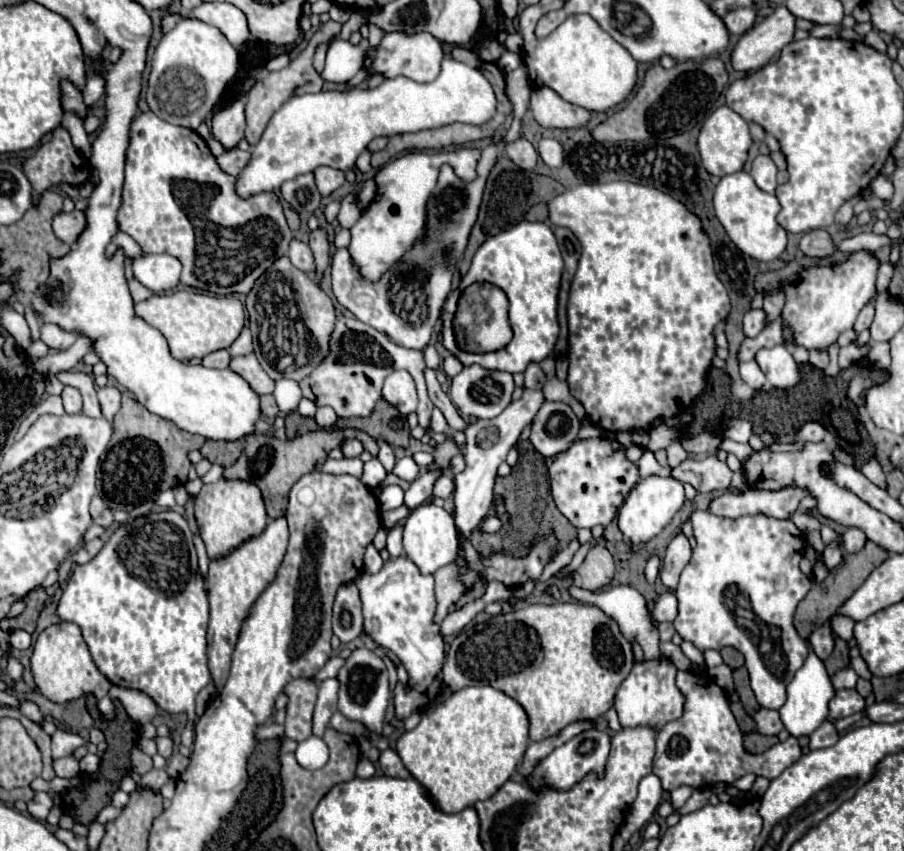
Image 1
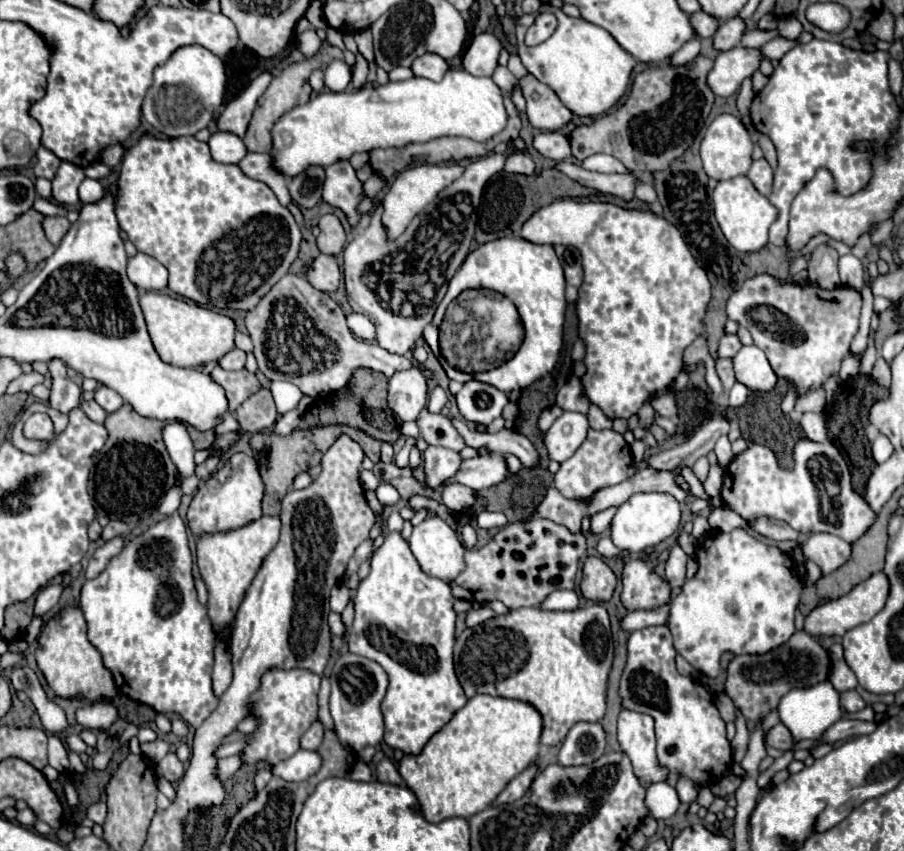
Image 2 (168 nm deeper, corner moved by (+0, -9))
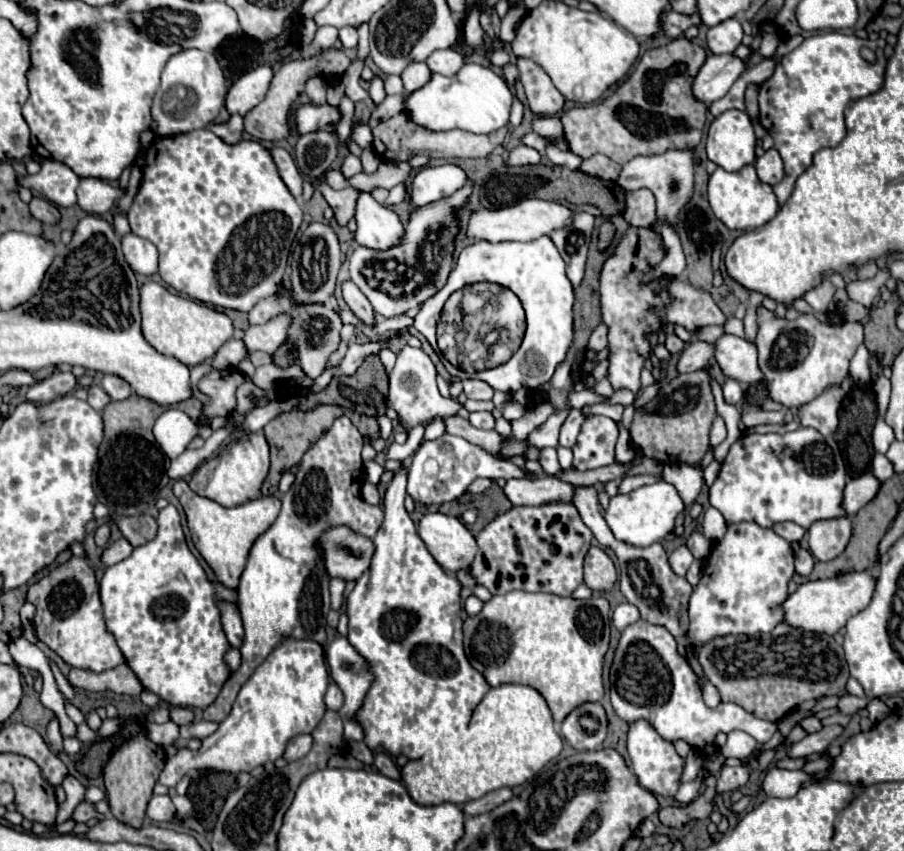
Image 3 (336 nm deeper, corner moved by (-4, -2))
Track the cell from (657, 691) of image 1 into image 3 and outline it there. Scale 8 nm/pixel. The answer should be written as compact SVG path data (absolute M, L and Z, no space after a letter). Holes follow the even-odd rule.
M635 721L629 725L629 735L627 735L627 749L631 757L631 769L637 775L641 787L651 791L653 795L663 795L663 797L673 797L679 789L679 779L683 773L683 761L673 743L663 739L647 721Z

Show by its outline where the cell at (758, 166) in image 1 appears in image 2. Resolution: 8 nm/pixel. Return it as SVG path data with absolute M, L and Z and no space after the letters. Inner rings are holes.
M765 158L751 164L751 170L747 172L747 178L753 182L757 192L761 192L763 196L769 196L769 192L773 188L773 170L767 164Z

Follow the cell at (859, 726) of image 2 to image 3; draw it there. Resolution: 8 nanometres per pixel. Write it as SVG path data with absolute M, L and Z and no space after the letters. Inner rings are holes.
M827 725L823 727L821 731L817 733L811 733L807 735L805 739L801 739L799 743L793 743L789 749L787 749L787 757L791 759L799 759L799 757L807 757L807 755L813 755L813 753L821 753L829 747L829 743L839 737L843 731L841 725Z

